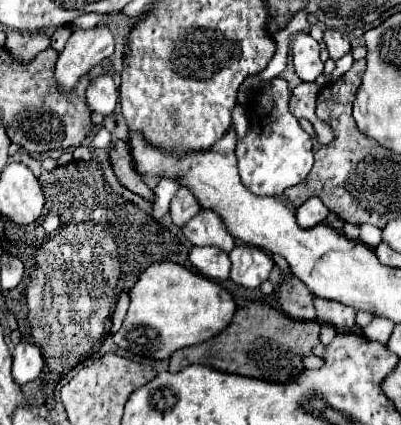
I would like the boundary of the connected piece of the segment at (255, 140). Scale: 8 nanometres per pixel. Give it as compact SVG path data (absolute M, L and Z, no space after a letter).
M273 78L261 82L261 92L251 98L251 126L243 140L237 144L237 160L239 160L239 176L243 184L251 188L253 194L259 196L279 196L285 188L299 184L305 180L313 166L311 138L299 128L297 118L289 112L291 90L287 80Z

